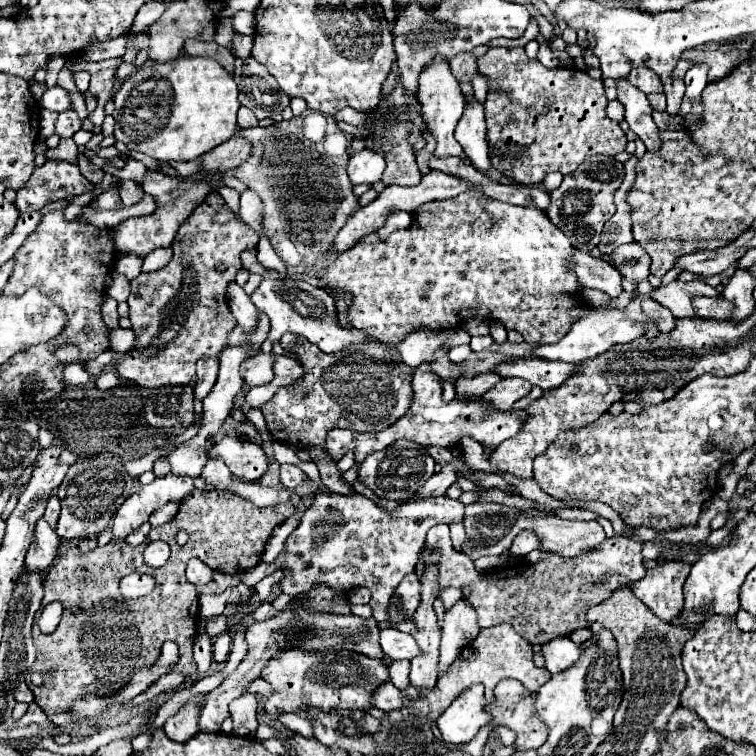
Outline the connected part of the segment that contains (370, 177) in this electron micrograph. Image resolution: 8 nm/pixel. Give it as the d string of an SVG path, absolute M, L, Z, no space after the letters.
M361 150L349 158L347 174L353 184L373 184L381 180L385 170L383 154L371 154L371 150Z

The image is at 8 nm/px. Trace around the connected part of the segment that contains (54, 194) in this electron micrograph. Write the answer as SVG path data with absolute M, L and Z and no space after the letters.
M47 160L17 192L15 205L21 213L35 212L45 204L65 198L67 194L83 194L89 190L93 190L93 184L85 180L77 164Z

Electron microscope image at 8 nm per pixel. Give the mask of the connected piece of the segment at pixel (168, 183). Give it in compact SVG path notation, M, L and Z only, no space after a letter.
M147 172L143 190L155 198L155 206L157 206L155 212L141 218L129 218L113 228L113 242L117 250L127 252L127 254L137 254L139 258L145 258L149 252L157 248L169 248L177 234L177 226L181 226L181 222L193 212L193 206L205 200L205 196L215 188L203 178L185 180L181 176L165 176L161 172Z

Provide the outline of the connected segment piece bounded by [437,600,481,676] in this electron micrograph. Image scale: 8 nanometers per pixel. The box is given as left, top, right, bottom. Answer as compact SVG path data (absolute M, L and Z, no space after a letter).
M459 600L455 602L449 612L445 614L445 622L443 622L443 638L441 638L441 648L439 648L439 670L437 676L443 676L449 666L455 662L457 654L461 654L461 650L473 642L473 638L479 634L479 626L477 626L477 618L473 608L465 602Z

